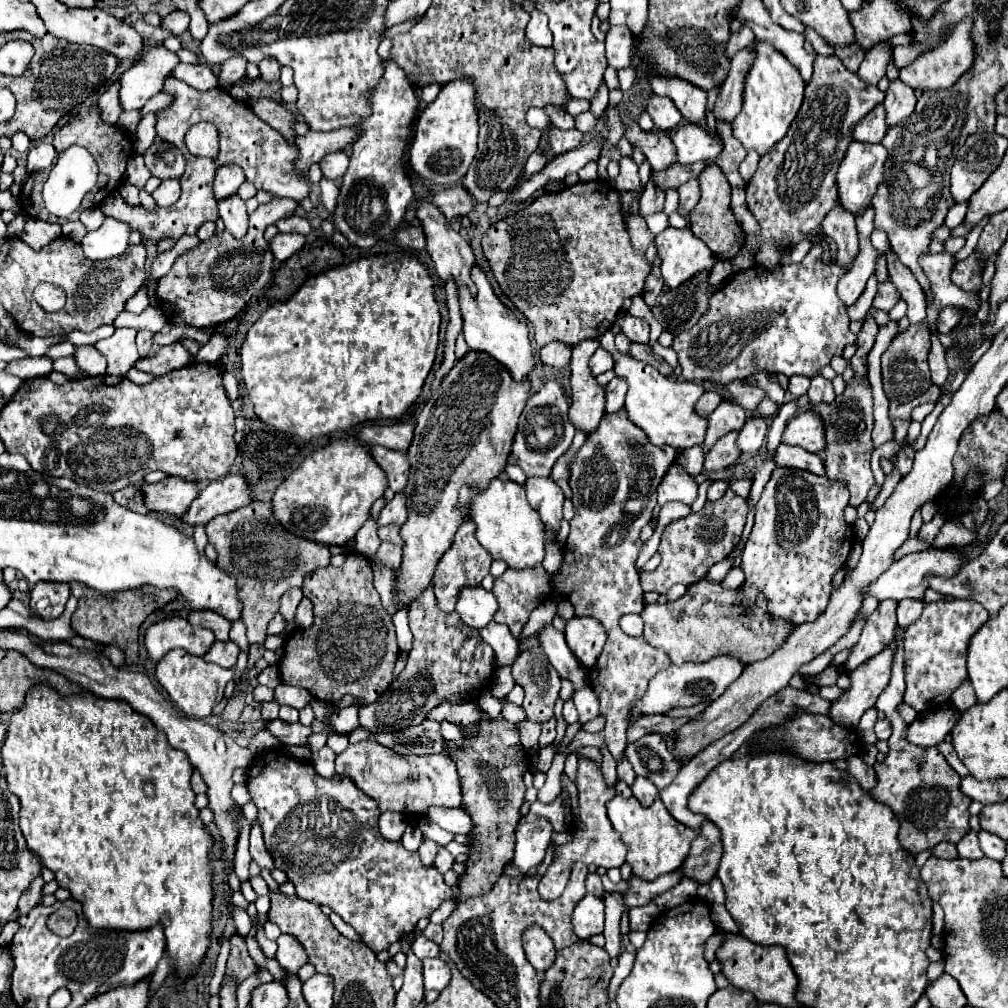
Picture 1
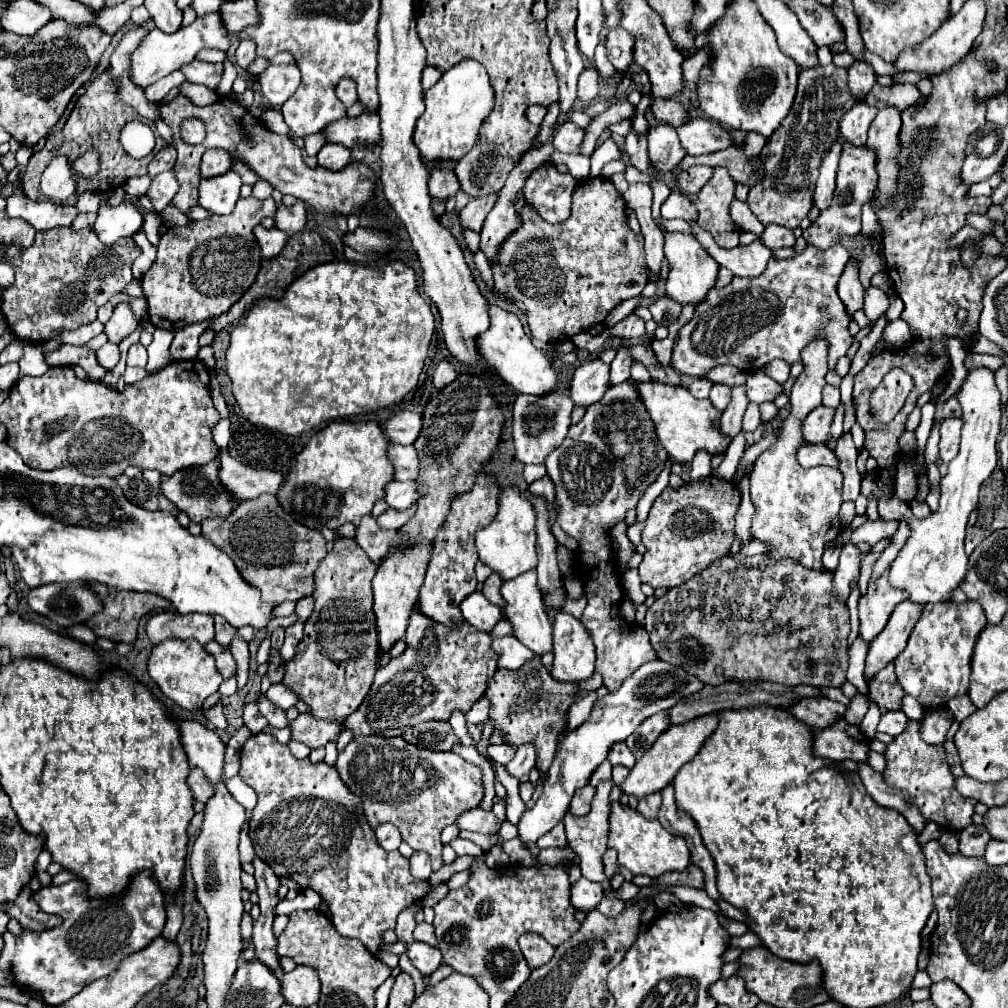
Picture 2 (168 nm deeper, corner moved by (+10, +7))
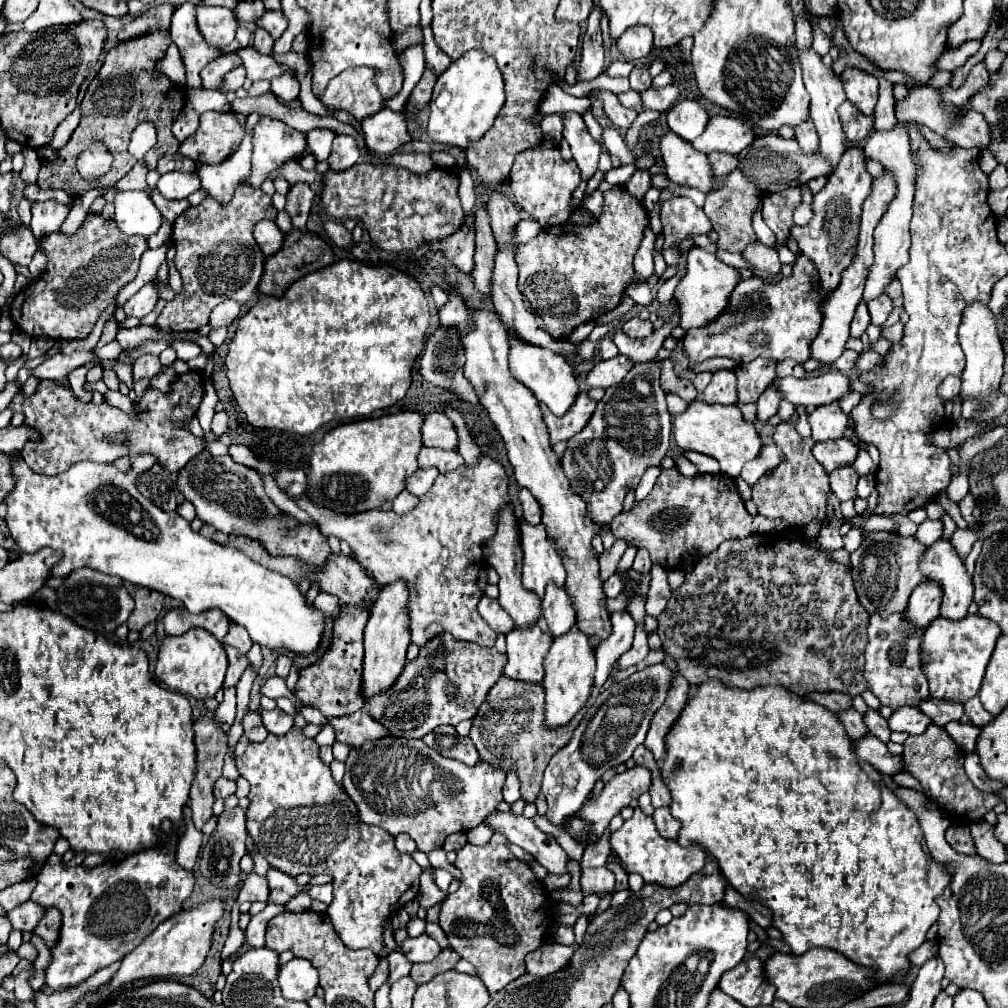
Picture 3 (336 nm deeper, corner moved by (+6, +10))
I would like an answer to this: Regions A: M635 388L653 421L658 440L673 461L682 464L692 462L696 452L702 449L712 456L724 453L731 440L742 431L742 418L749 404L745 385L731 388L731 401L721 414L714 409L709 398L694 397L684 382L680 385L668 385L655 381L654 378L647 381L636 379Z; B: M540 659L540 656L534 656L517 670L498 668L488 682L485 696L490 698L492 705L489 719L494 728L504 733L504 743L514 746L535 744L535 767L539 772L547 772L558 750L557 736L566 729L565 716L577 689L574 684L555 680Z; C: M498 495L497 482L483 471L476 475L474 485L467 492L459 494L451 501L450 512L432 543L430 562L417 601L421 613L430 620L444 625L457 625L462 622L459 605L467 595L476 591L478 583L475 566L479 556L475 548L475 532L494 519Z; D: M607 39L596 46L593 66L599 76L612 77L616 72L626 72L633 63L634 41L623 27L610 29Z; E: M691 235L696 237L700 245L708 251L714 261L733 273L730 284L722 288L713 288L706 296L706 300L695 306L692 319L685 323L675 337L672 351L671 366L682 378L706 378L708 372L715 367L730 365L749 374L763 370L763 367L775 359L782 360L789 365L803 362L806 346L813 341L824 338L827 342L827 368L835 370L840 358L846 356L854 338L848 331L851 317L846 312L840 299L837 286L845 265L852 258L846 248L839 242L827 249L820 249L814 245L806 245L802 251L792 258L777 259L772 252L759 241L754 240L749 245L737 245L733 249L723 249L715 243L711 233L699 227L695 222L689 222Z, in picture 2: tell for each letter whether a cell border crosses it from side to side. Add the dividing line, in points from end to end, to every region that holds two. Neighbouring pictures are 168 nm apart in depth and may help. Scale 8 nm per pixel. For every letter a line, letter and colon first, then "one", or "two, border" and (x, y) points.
A: two, border (721, 414), (718, 429), (731, 439)
B: one
C: one
D: two, border (605, 42), (607, 58), (617, 71)
E: two, border (772, 257), (767, 261), (761, 273), (734, 276)

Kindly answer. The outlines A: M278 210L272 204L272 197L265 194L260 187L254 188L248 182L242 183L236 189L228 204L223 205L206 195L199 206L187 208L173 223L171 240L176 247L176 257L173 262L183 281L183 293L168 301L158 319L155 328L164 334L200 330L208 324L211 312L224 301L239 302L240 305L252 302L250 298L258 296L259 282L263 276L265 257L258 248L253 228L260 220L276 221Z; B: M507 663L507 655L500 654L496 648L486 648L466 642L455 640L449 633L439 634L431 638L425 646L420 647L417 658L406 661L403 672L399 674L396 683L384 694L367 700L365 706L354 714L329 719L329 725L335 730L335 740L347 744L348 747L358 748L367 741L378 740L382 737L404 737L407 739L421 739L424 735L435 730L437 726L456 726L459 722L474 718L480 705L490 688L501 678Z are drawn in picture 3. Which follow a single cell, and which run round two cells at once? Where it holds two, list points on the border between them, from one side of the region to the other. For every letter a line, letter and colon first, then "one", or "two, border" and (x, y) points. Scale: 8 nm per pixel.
A: one
B: two, border (366, 704), (366, 709), (390, 734)

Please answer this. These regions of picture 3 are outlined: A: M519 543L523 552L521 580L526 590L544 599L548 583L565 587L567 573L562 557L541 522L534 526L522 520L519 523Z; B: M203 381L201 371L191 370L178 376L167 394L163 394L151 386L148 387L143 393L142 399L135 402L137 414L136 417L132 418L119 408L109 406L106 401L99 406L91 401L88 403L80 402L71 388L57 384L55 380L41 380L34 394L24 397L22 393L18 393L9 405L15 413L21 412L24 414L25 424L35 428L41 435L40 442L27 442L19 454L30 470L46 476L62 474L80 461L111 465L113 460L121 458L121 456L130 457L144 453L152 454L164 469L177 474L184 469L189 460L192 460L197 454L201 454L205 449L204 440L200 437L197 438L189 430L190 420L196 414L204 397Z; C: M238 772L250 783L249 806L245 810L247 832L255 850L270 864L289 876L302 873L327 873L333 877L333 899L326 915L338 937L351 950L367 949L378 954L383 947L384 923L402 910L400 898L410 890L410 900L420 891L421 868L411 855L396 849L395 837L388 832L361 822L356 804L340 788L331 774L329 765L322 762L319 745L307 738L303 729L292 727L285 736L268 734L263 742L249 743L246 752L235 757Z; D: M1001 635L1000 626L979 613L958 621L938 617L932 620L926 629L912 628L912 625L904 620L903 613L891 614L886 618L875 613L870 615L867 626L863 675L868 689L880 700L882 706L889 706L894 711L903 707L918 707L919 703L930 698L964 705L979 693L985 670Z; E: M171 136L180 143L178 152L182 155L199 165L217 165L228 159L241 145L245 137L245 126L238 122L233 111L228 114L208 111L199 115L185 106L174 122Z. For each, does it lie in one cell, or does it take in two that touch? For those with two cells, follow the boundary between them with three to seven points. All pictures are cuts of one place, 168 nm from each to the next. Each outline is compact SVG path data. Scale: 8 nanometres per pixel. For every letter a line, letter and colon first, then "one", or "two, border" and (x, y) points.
A: one
B: one
C: one
D: two, border (925, 629), (920, 643), (920, 661), (931, 697)
E: two, border (199, 115), (198, 124), (193, 132), (180, 143)

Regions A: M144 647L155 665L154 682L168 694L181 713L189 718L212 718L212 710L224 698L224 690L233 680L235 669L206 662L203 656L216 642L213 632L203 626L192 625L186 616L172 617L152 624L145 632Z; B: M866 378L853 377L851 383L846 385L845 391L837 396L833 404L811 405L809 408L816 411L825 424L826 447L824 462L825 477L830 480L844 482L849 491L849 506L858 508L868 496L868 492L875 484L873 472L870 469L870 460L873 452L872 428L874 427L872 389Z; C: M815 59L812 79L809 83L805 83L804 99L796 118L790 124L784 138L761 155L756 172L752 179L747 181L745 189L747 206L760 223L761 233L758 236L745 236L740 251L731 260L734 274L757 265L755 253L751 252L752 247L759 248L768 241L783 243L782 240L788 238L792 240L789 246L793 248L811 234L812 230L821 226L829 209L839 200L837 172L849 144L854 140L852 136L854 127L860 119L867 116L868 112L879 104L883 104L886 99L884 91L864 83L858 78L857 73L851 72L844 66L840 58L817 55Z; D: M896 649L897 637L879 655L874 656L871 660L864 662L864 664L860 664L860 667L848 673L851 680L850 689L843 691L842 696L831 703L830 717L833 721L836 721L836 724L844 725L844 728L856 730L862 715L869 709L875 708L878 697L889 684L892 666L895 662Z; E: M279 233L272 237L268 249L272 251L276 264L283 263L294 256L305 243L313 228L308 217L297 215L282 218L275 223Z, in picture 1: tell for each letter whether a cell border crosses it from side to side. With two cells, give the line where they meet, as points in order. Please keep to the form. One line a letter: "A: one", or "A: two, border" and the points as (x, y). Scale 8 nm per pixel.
A: two, border (202, 657), (194, 655), (181, 647), (176, 647), (172, 648), (156, 664)
B: one
C: one
D: one
E: two, border (279, 233), (292, 232), (306, 237)

